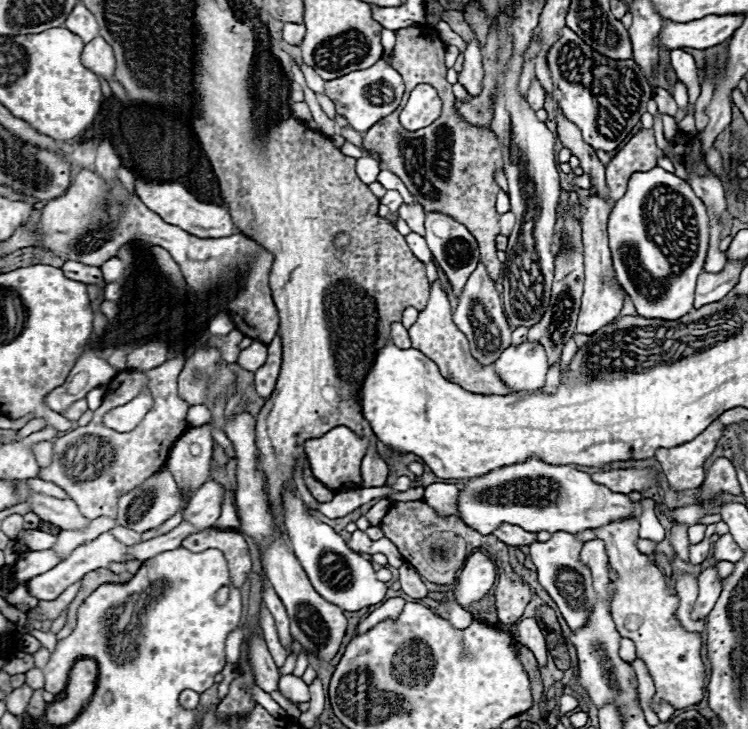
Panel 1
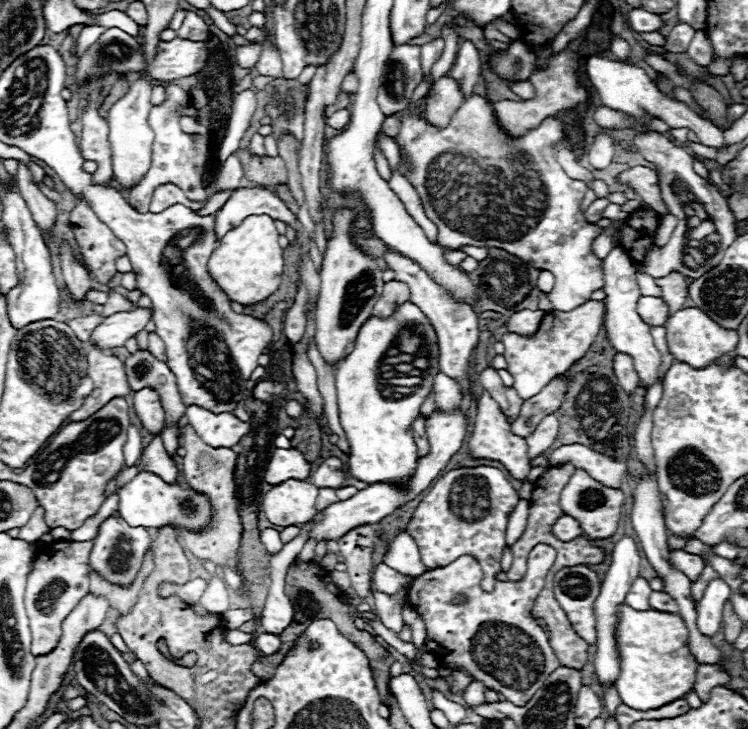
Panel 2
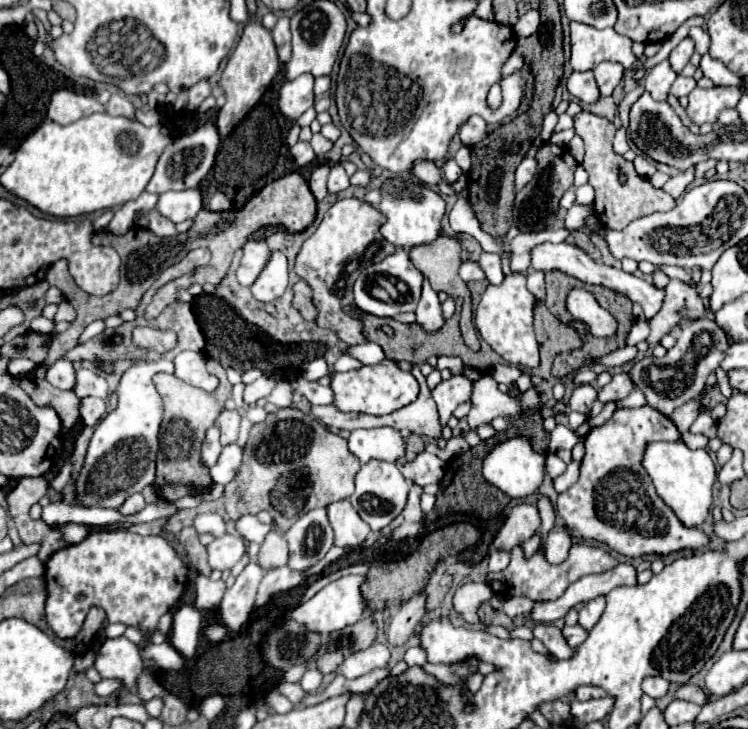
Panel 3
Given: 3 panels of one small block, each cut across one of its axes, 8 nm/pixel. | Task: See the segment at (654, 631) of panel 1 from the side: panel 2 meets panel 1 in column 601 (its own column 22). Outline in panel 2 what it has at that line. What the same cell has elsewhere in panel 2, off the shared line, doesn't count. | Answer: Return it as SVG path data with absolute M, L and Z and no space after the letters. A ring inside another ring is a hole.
M38 506L38 508L34 510L34 514L30 516L28 524L20 528L20 538L22 538L22 540L28 540L28 542L36 542L36 540L40 540L40 536L46 534L48 530L50 530L50 528L48 528L46 522L44 522L44 508Z

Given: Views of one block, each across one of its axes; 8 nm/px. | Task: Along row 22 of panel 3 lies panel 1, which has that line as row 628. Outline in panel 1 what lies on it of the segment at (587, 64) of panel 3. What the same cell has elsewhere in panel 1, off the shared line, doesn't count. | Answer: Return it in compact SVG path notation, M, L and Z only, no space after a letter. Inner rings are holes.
M556 532L548 542L530 544L530 558L536 564L538 580L558 604L564 620L572 630L580 630L588 624L588 618L596 606L598 594L592 588L592 572L586 564L580 562L580 548L584 542L576 540L568 532Z

